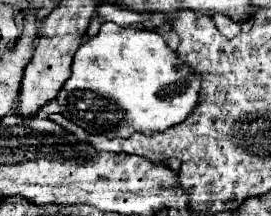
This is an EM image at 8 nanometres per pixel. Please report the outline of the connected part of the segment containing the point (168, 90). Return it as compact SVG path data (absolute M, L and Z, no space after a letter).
M106 22L98 36L86 38L78 48L72 76L56 100L62 106L62 116L86 132L130 138L134 132L150 136L184 122L198 106L200 88L202 76L186 66L158 32Z

